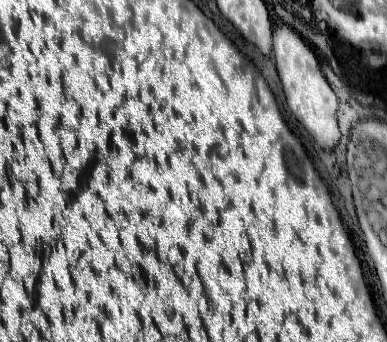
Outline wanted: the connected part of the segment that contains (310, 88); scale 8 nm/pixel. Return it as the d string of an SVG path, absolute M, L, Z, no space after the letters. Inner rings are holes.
M279 24L273 30L273 54L275 54L277 72L283 84L283 92L287 96L287 104L293 116L307 128L307 132L323 150L331 150L341 136L337 128L339 102L331 86L327 84L313 50L303 42L303 38L289 24Z

